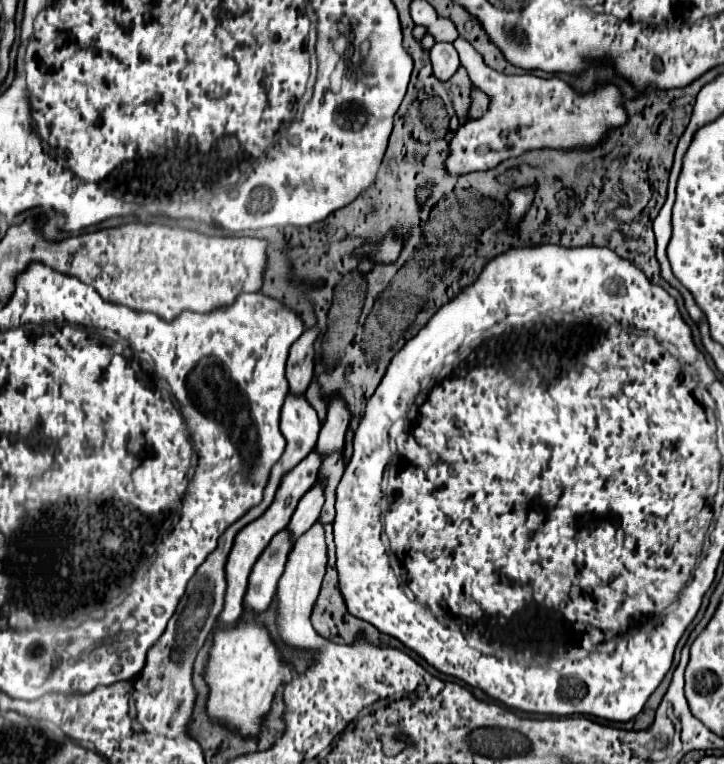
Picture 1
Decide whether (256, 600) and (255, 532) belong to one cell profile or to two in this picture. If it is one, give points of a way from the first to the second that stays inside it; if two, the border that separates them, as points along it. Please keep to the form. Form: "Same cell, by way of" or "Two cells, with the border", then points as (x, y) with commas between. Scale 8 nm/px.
Two cells, with the border (245, 608), (244, 597), (248, 588), (249, 576), (255, 562), (257, 562), (263, 550), (269, 545), (273, 536), (276, 536), (287, 527)

